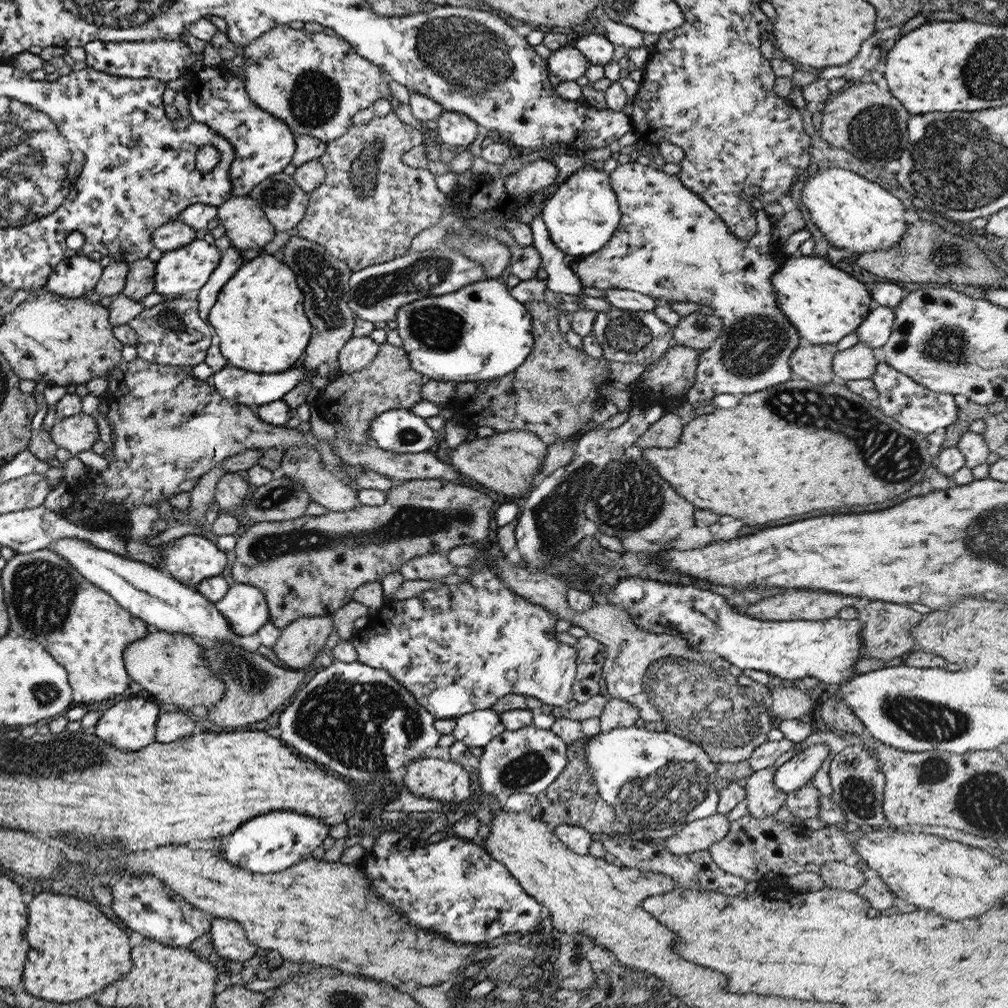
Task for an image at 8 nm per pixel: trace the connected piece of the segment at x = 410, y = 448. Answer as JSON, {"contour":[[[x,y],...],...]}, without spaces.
{"contour":[[[394,409],[371,419],[368,436],[377,448],[394,453],[420,453],[435,446],[433,431],[411,411]]]}

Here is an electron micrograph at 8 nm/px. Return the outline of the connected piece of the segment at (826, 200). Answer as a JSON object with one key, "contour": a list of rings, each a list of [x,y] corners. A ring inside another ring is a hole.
{"contour":[[[849,170],[817,171],[803,182],[799,198],[825,240],[835,248],[849,250],[853,256],[895,246],[906,229],[903,204],[881,186]]]}

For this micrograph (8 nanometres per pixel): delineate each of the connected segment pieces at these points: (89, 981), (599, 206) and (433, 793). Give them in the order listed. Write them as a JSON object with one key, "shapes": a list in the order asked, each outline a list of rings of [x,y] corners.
{"shapes":[[[[39,892],[27,906],[27,962],[23,990],[52,1003],[73,1002],[100,993],[132,967],[127,934],[97,908],[73,896]]],[[[581,168],[561,182],[555,193],[541,208],[540,217],[551,242],[570,259],[582,258],[597,252],[617,228],[620,217],[615,194],[608,175],[602,170]]],[[[420,758],[405,766],[402,782],[415,796],[439,802],[460,802],[472,796],[469,773],[453,761]]]]}

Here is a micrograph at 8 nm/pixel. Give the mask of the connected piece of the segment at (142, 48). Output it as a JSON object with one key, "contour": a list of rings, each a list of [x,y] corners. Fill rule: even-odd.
{"contour":[[[151,40],[135,42],[103,42],[84,44],[85,64],[99,72],[125,78],[152,78],[166,83],[183,75],[194,63],[195,54],[184,40]]]}

